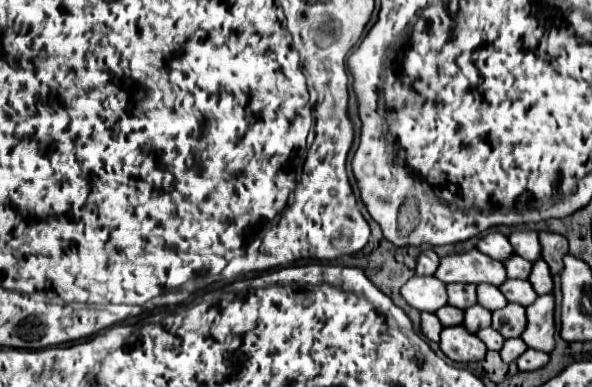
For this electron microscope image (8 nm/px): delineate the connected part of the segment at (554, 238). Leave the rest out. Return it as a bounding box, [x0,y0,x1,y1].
[539,232,569,274]

